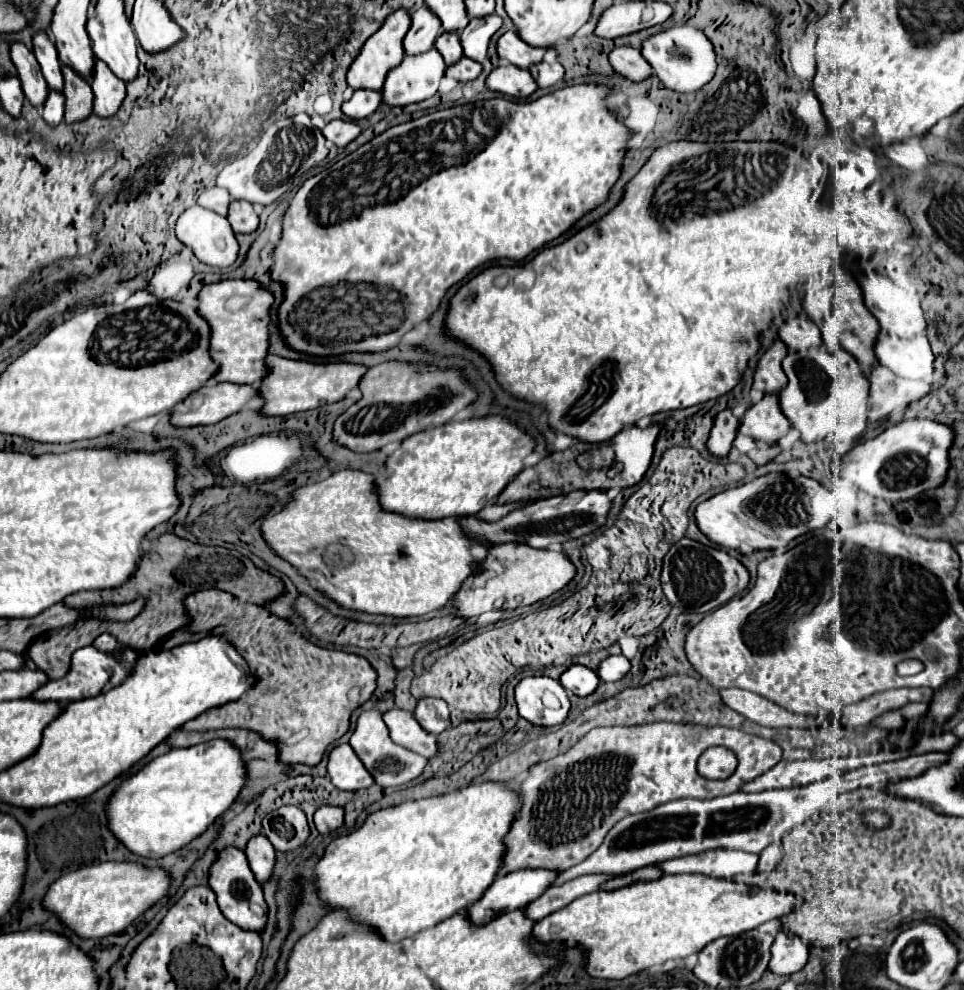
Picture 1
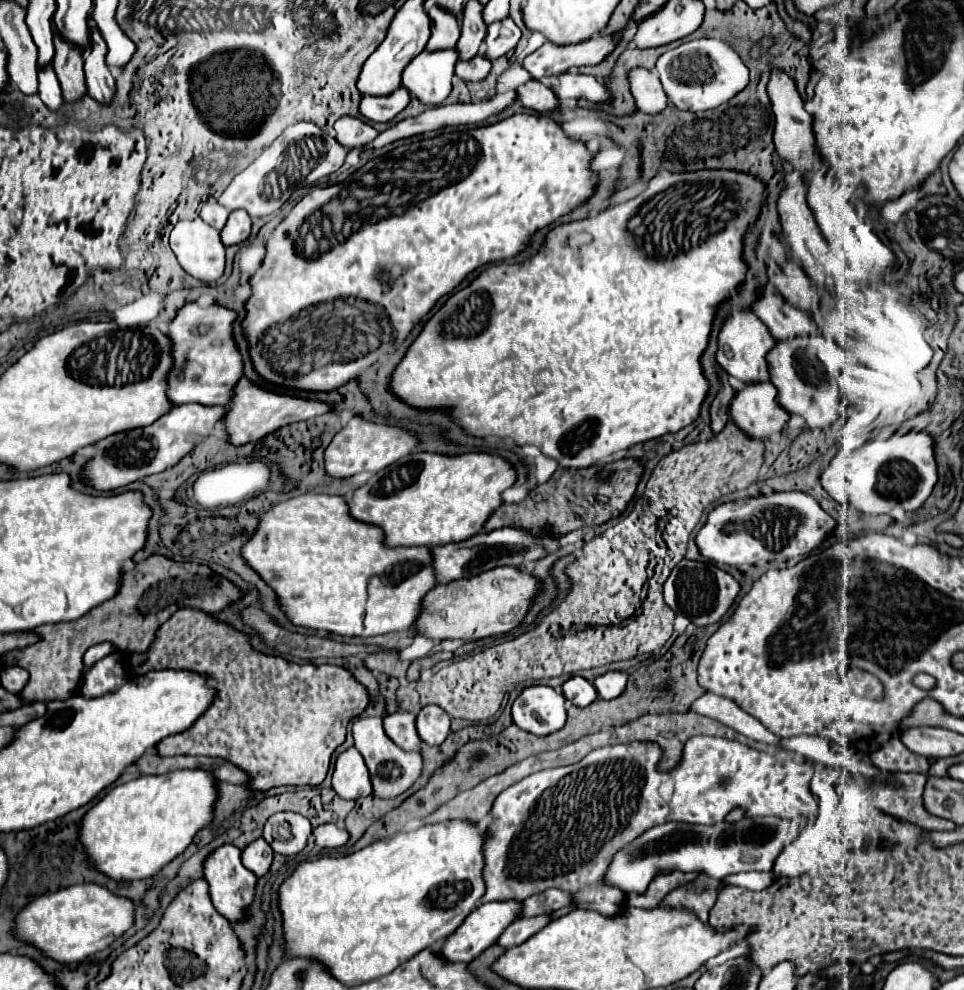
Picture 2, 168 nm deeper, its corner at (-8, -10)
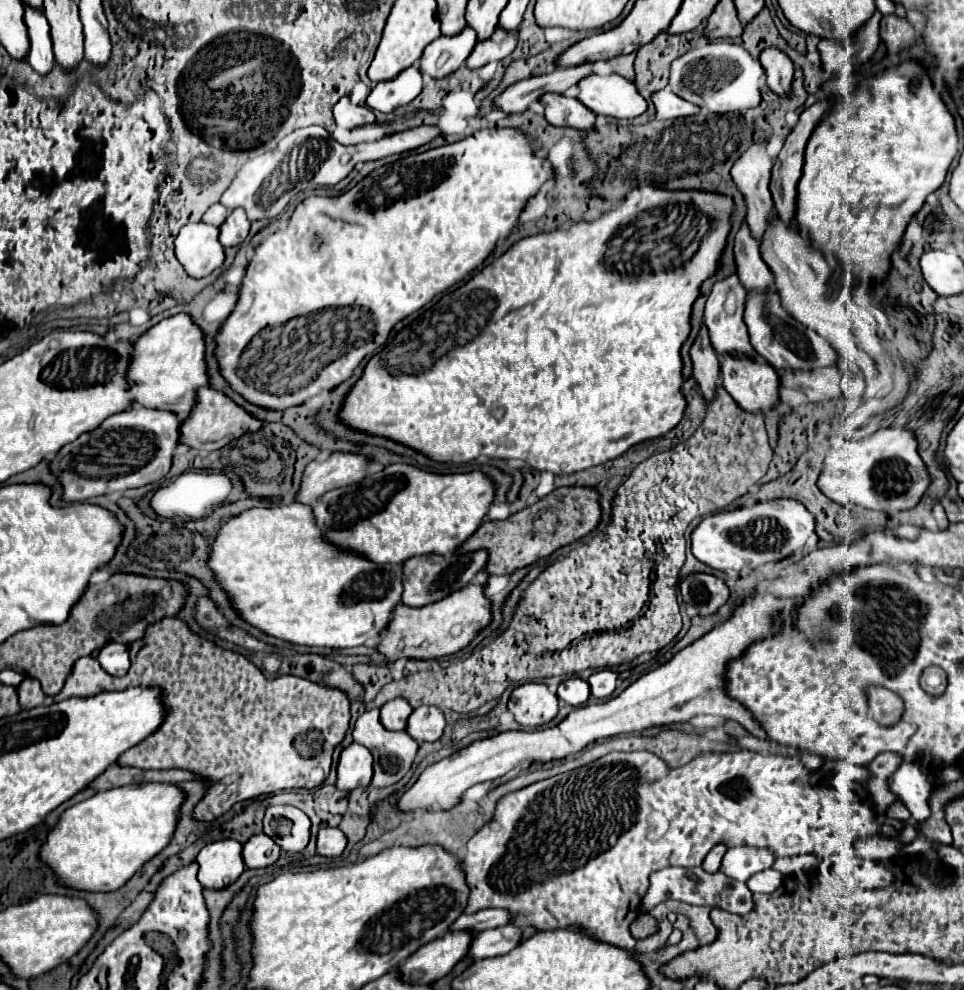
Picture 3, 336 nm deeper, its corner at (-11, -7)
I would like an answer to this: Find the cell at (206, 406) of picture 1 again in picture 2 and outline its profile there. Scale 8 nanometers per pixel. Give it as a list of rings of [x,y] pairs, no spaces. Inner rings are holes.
[[[189,403],[169,409],[163,417],[159,417],[159,421],[153,421],[147,427],[113,433],[113,437],[105,437],[103,441],[95,443],[95,455],[83,465],[79,479],[97,491],[115,491],[143,477],[161,473],[177,465],[181,457],[185,457],[195,447],[195,443],[189,441],[191,435],[207,437],[209,431],[223,419],[223,415],[223,407],[205,407]]]

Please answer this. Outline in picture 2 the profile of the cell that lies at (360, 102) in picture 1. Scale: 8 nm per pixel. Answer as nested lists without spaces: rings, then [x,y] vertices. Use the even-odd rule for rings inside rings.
[[[399,87],[391,95],[361,97],[361,115],[371,121],[391,121],[399,111],[403,111],[411,101],[411,95],[405,87]]]

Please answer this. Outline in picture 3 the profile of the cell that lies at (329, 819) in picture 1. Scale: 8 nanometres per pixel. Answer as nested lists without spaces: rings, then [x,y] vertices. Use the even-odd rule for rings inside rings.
[[[320,828],[318,832],[318,854],[340,856],[346,848],[346,836],[340,828]]]

